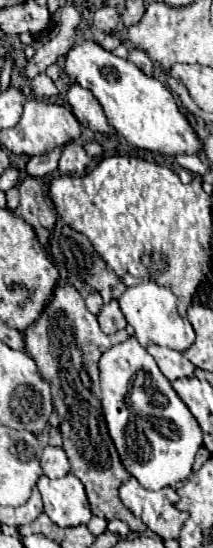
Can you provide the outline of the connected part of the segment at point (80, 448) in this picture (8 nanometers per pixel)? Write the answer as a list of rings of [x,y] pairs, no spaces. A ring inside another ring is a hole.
[[[58,283],[50,303],[44,307],[40,317],[24,331],[26,353],[36,361],[42,377],[52,385],[52,401],[58,411],[60,431],[64,445],[62,449],[68,455],[70,471],[84,483],[86,495],[90,501],[90,509],[96,517],[104,517],[108,521],[120,519],[128,523],[132,531],[146,531],[146,525],[136,519],[118,499],[118,487],[130,479],[126,469],[120,463],[116,447],[108,435],[100,399],[90,391],[90,381],[84,383],[82,371],[86,371],[86,363],[92,365],[92,371],[98,371],[98,359],[104,349],[110,349],[116,343],[128,339],[126,331],[120,331],[114,337],[108,337],[100,331],[96,315],[92,315],[82,295],[76,287],[68,283]]]

